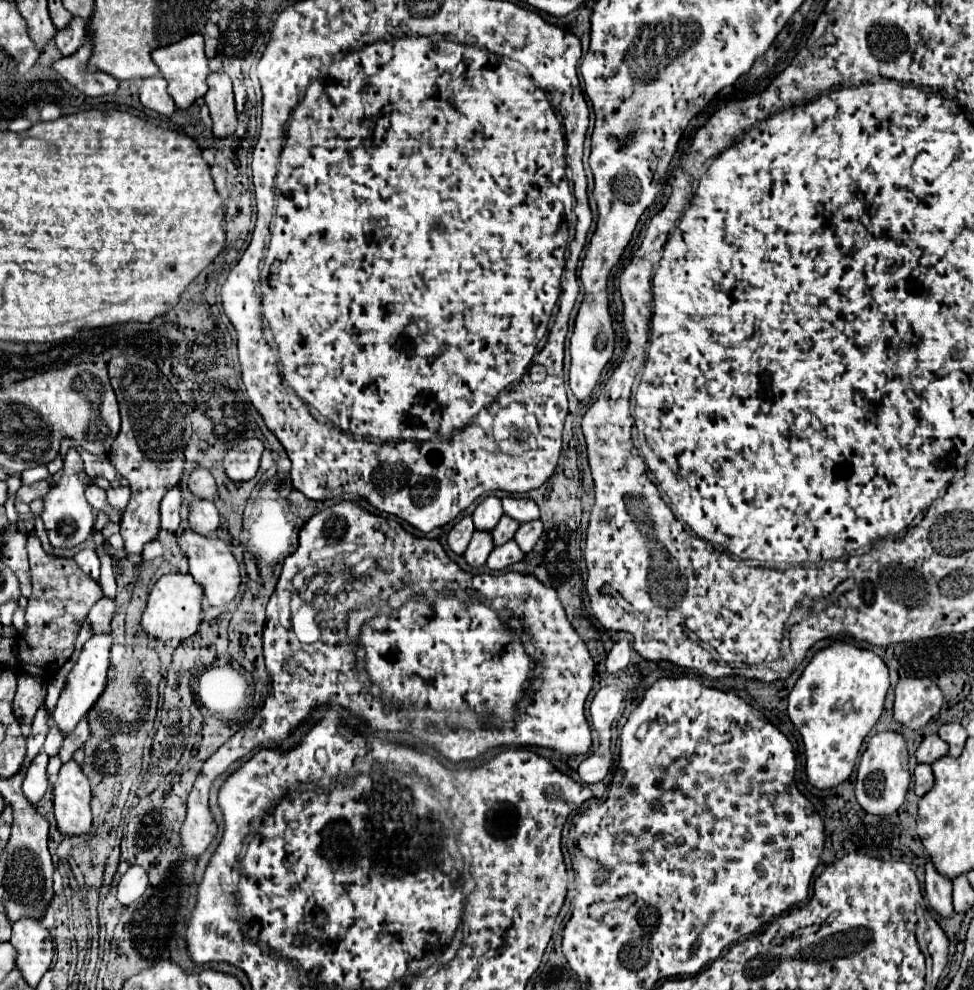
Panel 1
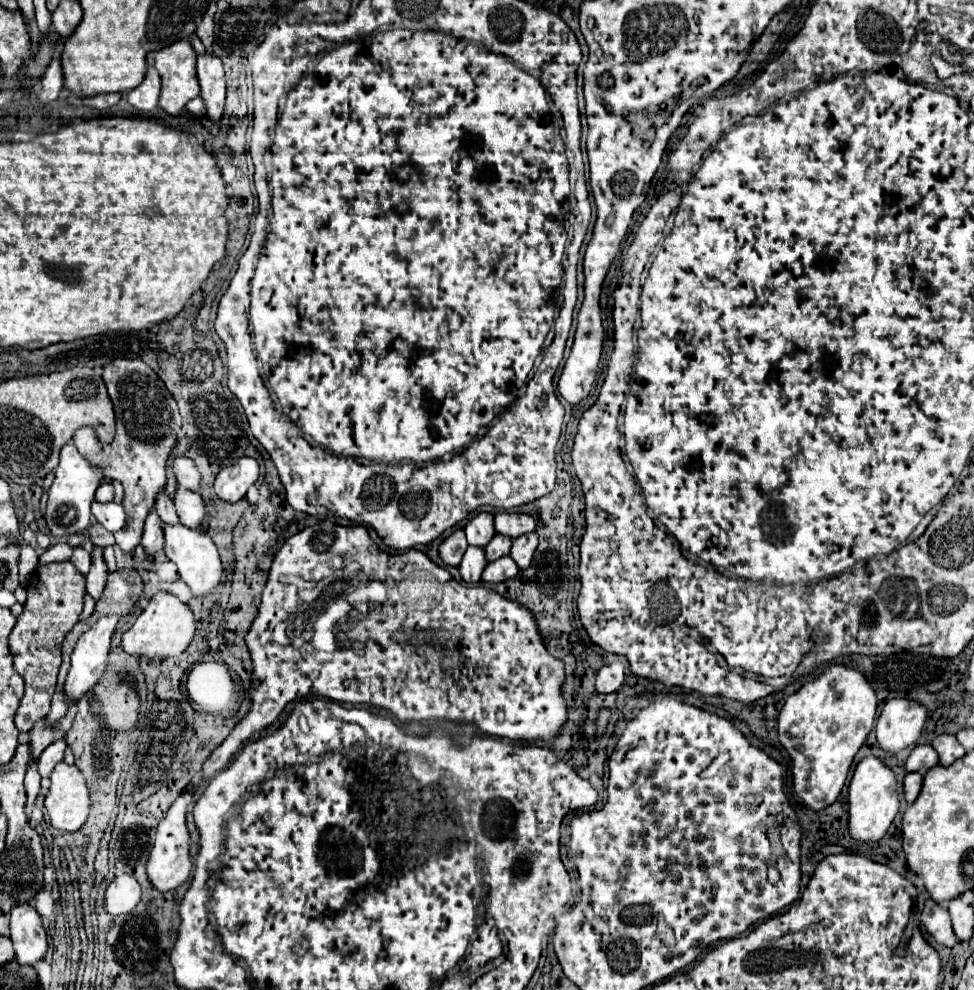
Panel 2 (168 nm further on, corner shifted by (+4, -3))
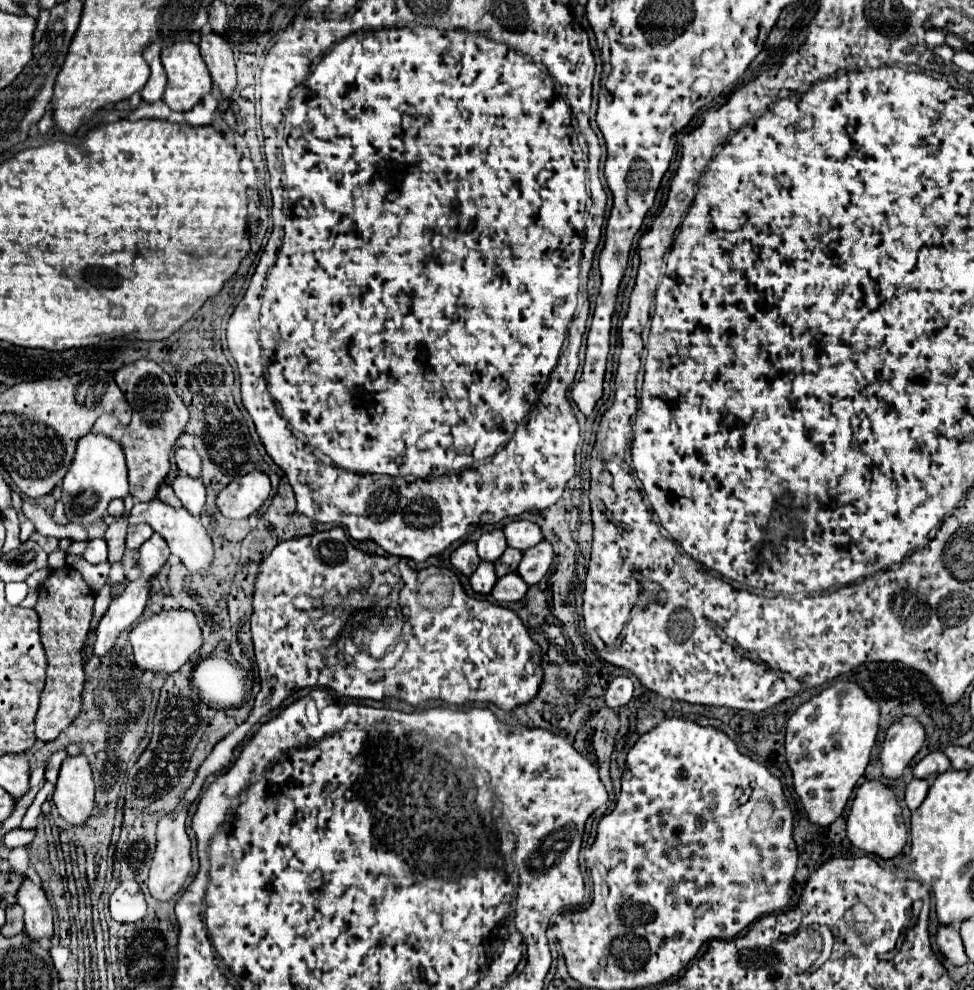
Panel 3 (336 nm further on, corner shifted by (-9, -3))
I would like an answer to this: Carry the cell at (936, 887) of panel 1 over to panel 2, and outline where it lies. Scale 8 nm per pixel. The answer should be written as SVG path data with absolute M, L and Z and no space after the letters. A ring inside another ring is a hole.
M926 900L926 906L922 910L922 918L920 920L922 920L926 932L938 944L944 944L948 948L952 948L956 944L956 936L954 936L952 926L950 926L948 910L942 908L942 904L934 904L932 900Z

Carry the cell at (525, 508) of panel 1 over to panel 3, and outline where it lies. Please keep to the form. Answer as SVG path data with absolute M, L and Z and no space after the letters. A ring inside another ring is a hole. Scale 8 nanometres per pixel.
M513 520L513 522L505 524L503 532L505 532L507 544L517 550L527 550L543 540L541 528L529 520Z

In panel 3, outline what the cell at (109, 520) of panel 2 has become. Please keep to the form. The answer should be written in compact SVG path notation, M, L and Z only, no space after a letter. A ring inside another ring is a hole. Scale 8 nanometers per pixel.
M157 498L151 500L149 504L137 502L137 504L133 506L133 510L129 512L127 522L129 522L129 526L145 522L145 524L149 524L155 532L159 532L159 534L167 540L167 544L169 544L169 548L171 548L171 554L179 556L179 559L187 566L189 572L201 572L201 570L211 568L213 558L215 558L213 540L211 540L211 536L207 534L207 530L203 528L203 524L201 524L197 518L193 518L185 508L167 506L167 504L163 504L161 500L157 500Z

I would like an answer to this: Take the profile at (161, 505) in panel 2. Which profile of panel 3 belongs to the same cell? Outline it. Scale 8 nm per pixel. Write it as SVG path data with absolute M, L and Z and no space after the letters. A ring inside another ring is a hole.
M161 484L161 490L159 490L157 498L159 498L161 502L173 506L173 508L181 508L181 506L183 506L181 500L177 500L177 496L175 496L175 492L173 492L173 488L171 488L169 484Z

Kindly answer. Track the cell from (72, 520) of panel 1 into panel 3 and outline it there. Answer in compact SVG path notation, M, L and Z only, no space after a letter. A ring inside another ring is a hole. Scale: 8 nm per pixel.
M89 432L77 442L75 458L69 466L69 472L63 478L63 506L69 522L77 522L81 526L93 524L105 516L107 504L111 498L123 498L129 494L127 482L127 466L125 454L117 442L103 434Z

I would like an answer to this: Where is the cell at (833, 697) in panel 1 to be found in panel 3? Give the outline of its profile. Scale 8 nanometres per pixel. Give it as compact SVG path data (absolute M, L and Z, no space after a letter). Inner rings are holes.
M835 682L821 694L813 696L805 704L801 704L797 708L797 712L789 718L787 736L785 736L787 762L793 772L795 792L813 824L829 826L831 822L835 822L841 816L847 800L851 798L851 792L853 792L857 780L863 776L863 772L869 764L871 750L875 746L877 732L879 732L879 716L881 714L879 714L877 702L873 698L869 698L867 692L859 684Z

